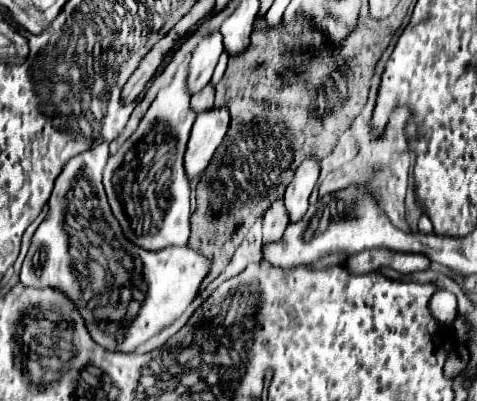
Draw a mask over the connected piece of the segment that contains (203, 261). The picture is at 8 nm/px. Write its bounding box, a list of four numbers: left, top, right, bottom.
[20,144,212,352]

